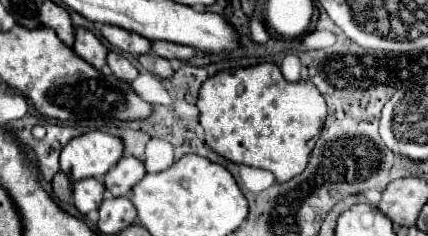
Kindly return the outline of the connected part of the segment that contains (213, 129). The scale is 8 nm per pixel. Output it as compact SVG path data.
M258 64L250 68L240 68L234 74L218 72L208 78L196 102L200 110L200 126L204 128L204 142L220 156L262 170L270 170L276 176L276 182L288 182L290 178L304 172L308 164L308 156L318 140L326 118L326 102L318 88L308 82L288 82L280 74L280 68L274 64Z

